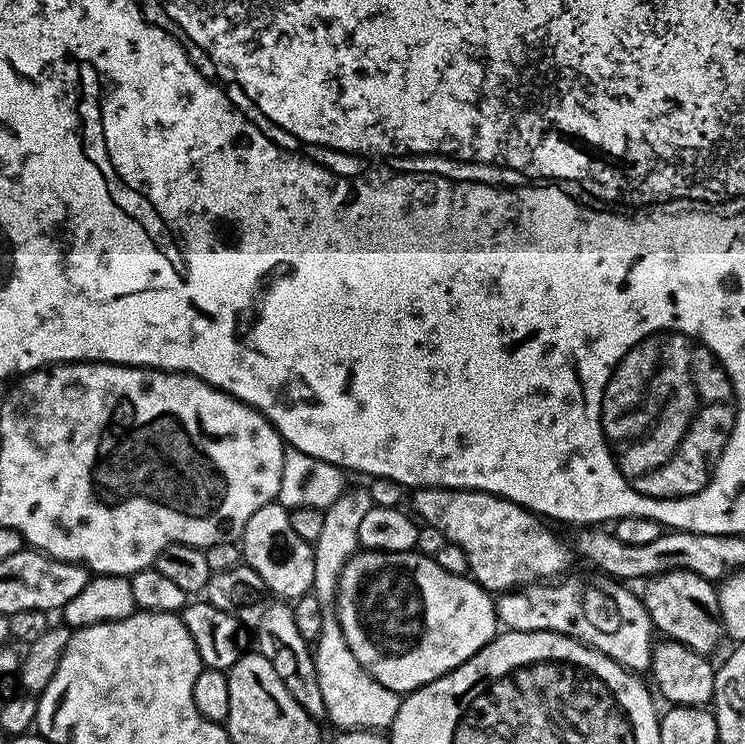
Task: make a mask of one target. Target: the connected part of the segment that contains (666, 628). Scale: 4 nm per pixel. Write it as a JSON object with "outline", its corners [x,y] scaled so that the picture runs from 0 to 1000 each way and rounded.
{"outline":[[[917,767],[890,769],[886,774],[874,776],[864,788],[862,805],[875,832],[877,845],[887,856],[926,868],[926,874],[956,879],[966,859],[974,855],[974,840],[966,835],[962,786],[937,772]]]}

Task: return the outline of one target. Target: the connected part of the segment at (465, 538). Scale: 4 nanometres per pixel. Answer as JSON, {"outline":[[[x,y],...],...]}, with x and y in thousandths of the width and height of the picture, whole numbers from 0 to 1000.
{"outline":[[[560,656],[552,667],[552,687],[569,704],[593,712],[604,731],[617,735],[620,745],[626,745],[632,778],[656,798],[741,782],[764,767],[769,738],[764,733],[762,738],[718,688],[710,688],[678,667],[624,656]]]}

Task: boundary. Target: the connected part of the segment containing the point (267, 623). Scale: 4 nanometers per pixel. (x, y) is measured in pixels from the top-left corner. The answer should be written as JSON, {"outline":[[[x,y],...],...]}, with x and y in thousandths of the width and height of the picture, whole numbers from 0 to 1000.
{"outline":[[[370,806],[361,810],[352,833],[344,843],[344,851],[346,851],[346,860],[350,864],[346,867],[349,880],[360,886],[362,895],[368,895],[368,906],[373,906],[373,911],[379,911],[379,917],[384,922],[384,927],[389,927],[395,944],[400,944],[400,949],[405,949],[405,954],[411,954],[411,960],[416,960],[420,968],[434,969],[439,964],[440,956],[438,944],[432,944],[432,922],[427,922],[424,883],[415,862],[408,860],[400,849],[393,816],[383,808]]]}

